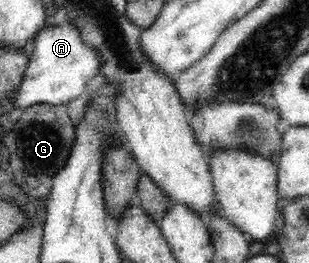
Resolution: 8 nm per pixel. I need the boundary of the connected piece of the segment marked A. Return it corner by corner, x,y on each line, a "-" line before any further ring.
71,24
48,26
36,34
34,45
33,55
23,72
23,80
17,85
17,106
21,109
34,104
66,105
79,98
85,90
85,84
98,76
100,54
95,47
83,43
79,27

